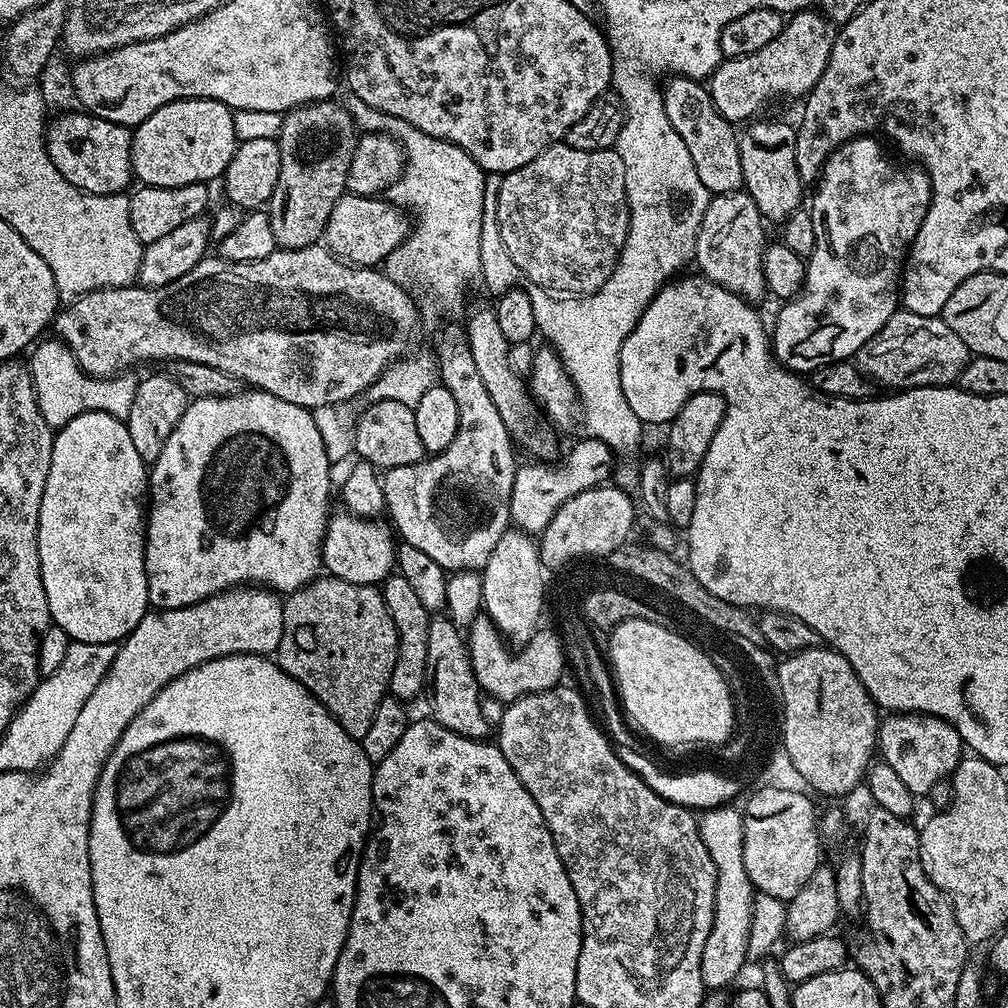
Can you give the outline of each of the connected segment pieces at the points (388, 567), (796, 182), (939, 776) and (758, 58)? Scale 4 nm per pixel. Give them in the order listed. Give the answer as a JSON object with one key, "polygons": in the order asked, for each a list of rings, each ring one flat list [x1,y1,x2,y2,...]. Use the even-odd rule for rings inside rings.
{"polygons":[[[347,510,333,515,324,532,322,564,331,575,355,584,383,585,396,568,398,544,394,532,383,519,367,516,353,516],[392,538,394,541,392,541],[328,567,328,568,327,568]],[[753,119,743,125,739,133,740,157,744,188,748,196,754,198,760,215,765,221,783,222,795,208,801,207,800,195,806,192,800,183,798,162,796,161,796,128,783,124,780,120]],[[897,712,880,721,878,752,885,762,902,778,906,790,917,798,923,798,931,788,947,781,962,759,962,741,958,730,937,716,922,712]],[[801,10,785,23,774,42,766,42,760,50,747,52,744,56,721,59,710,77,712,101,718,114,733,122,748,122,767,100,775,96,807,97,822,78,826,62,830,62,830,50,834,50,837,31,837,25,827,20,823,12]]]}

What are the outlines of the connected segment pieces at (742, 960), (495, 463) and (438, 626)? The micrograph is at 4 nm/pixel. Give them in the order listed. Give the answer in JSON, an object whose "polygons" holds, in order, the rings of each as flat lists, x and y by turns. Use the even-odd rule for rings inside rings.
{"polygons":[[[723,806,707,809,699,817,700,837,706,842,706,850,710,850,710,858,714,858,716,867,716,909,714,922,710,930,710,938,706,938,706,946,702,946,702,982,705,989,724,990,727,984,746,967,747,939,750,938,751,906,754,889,750,882,750,874,746,872,746,862,742,858,742,838,744,837,744,818,739,807]],[[456,324,446,325,438,336,436,352,439,383,448,388,450,394,454,394,454,403,458,405,458,434,454,434,454,442,450,442,446,450,429,455,410,466,387,469,382,476,384,506,387,515,392,515,391,527,403,543,434,558,434,562,438,562,438,566,442,566,449,574,475,572,482,570,486,562,490,562,490,554,494,554,498,538,509,531,512,519,510,502,518,459,512,453,514,441,506,430,506,422,502,422,502,414,498,414,498,409,490,398,490,390,486,390,486,385,482,383,482,377,474,366,465,329,461,325,460,328]],[[436,614,430,619,430,630,426,630,426,678,424,692,428,696,431,719,454,730,471,740,485,739,488,732,488,716,480,705,482,693,480,684,472,669,468,656,468,642,465,633,446,614]]]}

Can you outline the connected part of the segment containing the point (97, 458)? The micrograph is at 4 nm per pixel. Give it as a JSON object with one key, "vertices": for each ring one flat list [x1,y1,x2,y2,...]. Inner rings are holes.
{"vertices":[[84,412,76,416,67,426,55,433,52,441,50,474,46,474,46,490,42,494,42,506,38,514,38,558,42,586,46,590,46,602,52,615,51,623,57,628,66,630,69,641,90,642,91,644,116,644,129,636,142,622,144,615,150,611,148,603,148,583,146,582,146,562,144,561,144,538,146,535,146,497,150,492,150,472,146,462,134,450,130,439,130,430,121,417,111,416,105,412]]}

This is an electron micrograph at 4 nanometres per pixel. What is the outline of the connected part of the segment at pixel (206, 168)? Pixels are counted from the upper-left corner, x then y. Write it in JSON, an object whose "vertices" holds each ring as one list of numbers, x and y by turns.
{"vertices":[[186,98,185,100,175,100,150,114,140,124,135,125,132,132,132,175,141,185,150,188,177,188,178,186,190,186,191,184,208,184,212,179,223,177,224,171,228,168,230,158,234,158,234,150,237,146,237,139,234,130,233,109,226,107,222,102,211,100,210,98]]}

